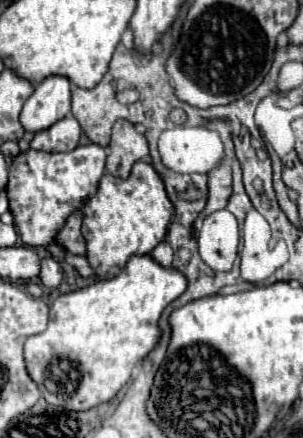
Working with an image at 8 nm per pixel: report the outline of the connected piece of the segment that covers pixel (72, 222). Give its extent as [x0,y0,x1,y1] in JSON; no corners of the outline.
[56,209,86,255]

